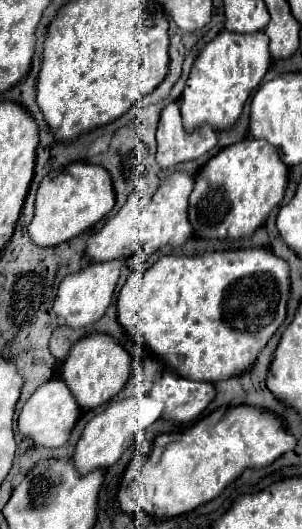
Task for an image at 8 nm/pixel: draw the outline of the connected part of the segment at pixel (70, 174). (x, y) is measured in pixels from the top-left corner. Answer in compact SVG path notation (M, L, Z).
M71 163L43 179L37 191L35 215L29 223L29 237L39 247L53 247L77 237L101 221L115 205L115 191L109 173L91 163Z

